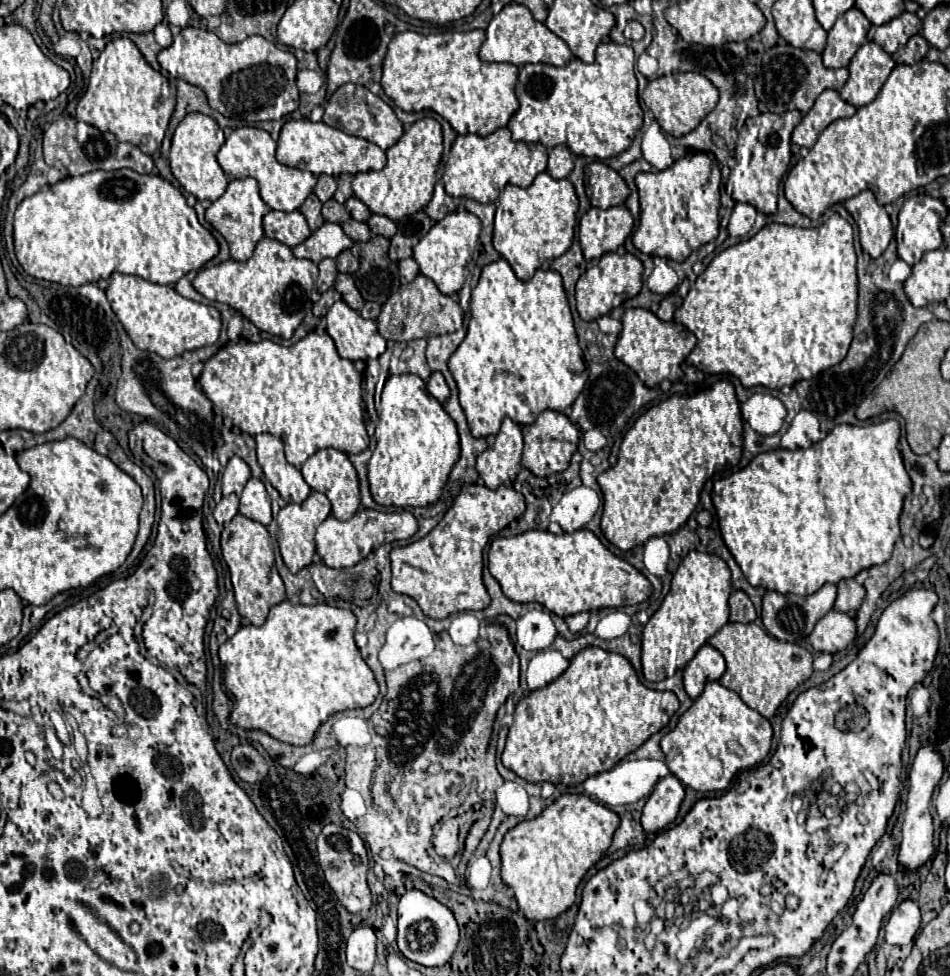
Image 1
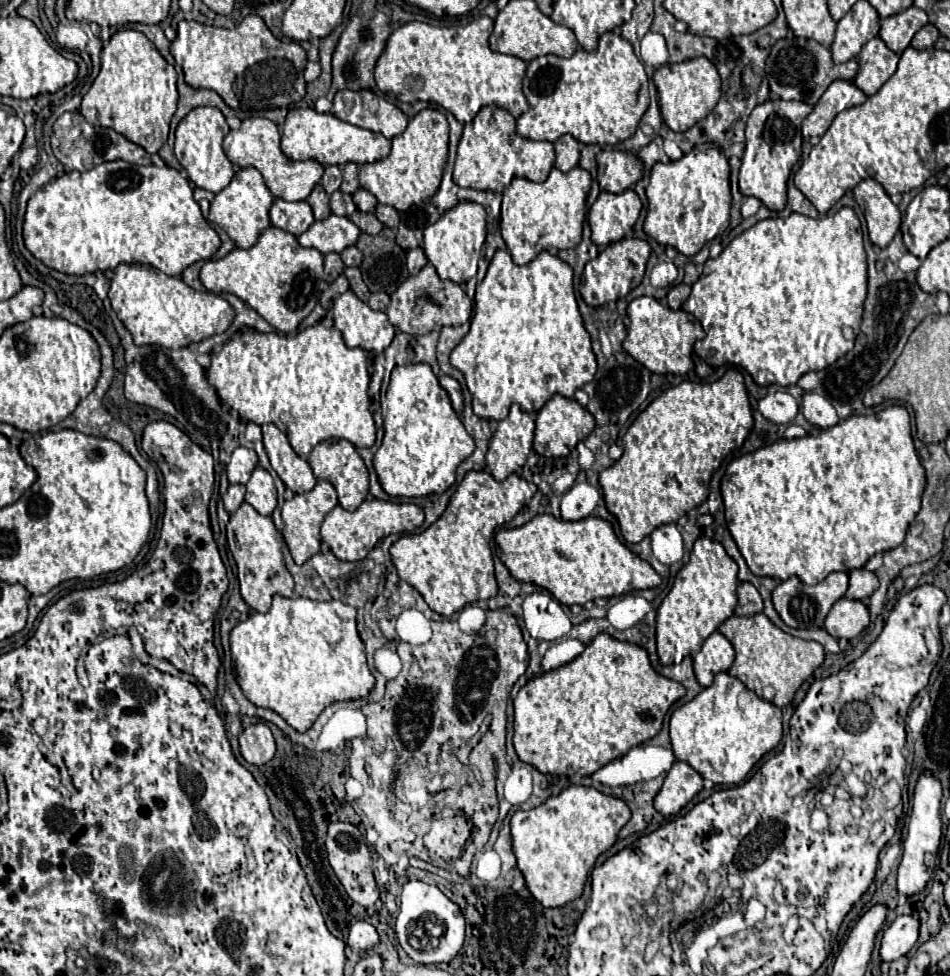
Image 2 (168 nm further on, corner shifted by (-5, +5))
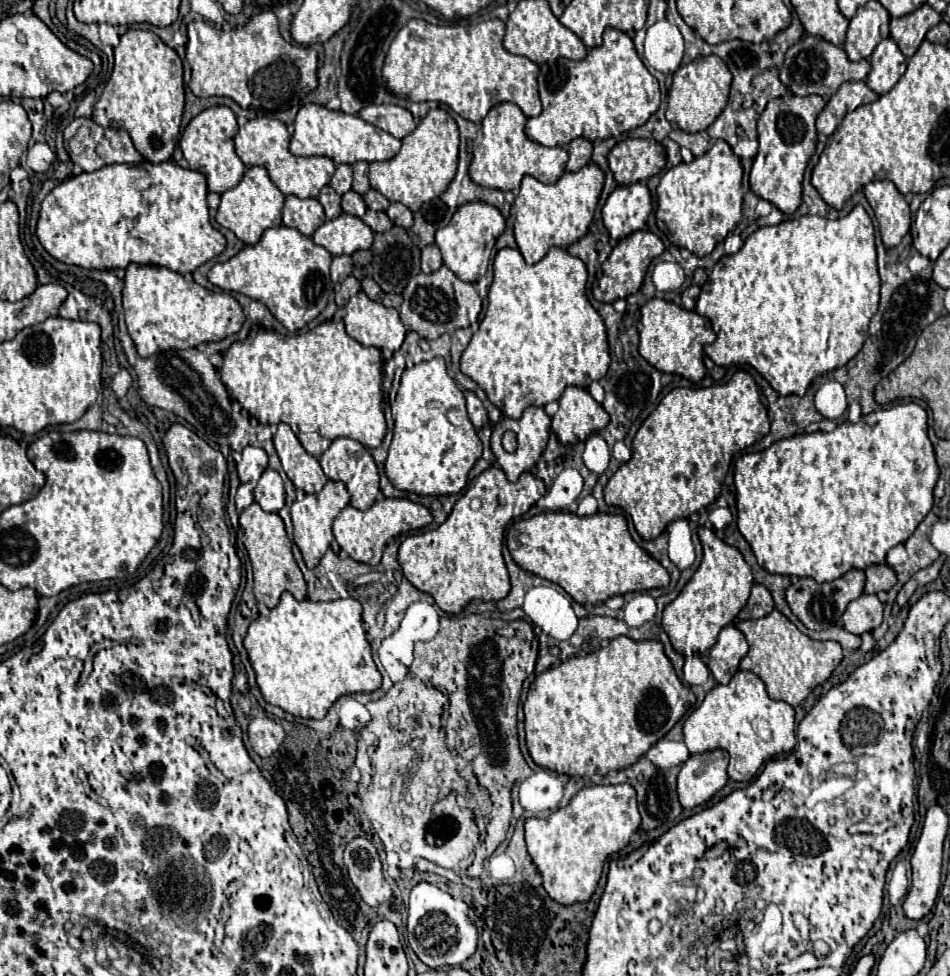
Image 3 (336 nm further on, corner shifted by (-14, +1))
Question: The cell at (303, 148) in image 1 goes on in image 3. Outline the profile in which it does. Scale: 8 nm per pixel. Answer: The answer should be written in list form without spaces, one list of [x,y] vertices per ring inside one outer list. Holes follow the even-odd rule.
[[[306,104],[298,110],[296,114],[296,120],[294,120],[294,134],[292,134],[292,140],[290,140],[290,152],[294,156],[326,156],[330,160],[334,160],[334,164],[356,164],[360,160],[364,162],[384,162],[384,160],[390,160],[398,154],[400,150],[400,140],[390,136],[388,132],[364,122],[362,118],[358,116],[348,116],[344,112],[332,112],[328,110],[326,106],[318,106],[318,104]]]

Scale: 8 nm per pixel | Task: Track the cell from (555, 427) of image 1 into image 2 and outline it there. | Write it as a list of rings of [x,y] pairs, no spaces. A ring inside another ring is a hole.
[[[555,394],[541,410],[537,416],[537,428],[535,428],[535,450],[541,452],[541,456],[567,456],[577,442],[585,440],[593,428],[595,428],[595,418],[587,412],[585,406],[581,406],[575,398],[565,398],[561,394]]]

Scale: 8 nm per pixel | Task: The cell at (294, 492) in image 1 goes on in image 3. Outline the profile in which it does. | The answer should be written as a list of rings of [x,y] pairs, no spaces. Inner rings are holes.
[[[278,424],[278,430],[274,434],[274,448],[286,476],[294,482],[296,488],[304,490],[306,494],[314,494],[324,488],[328,478],[324,476],[318,460],[302,448],[288,424]]]

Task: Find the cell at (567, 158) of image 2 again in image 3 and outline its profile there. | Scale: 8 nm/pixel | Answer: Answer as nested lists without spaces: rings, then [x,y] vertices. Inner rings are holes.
[[[576,138],[568,144],[566,152],[570,154],[570,160],[566,164],[568,170],[576,172],[580,170],[582,166],[586,166],[590,162],[590,156],[592,156],[592,142],[586,140],[586,138]]]

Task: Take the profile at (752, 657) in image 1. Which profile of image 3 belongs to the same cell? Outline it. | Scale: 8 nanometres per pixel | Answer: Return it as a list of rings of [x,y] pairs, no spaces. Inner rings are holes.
[[[770,612],[760,620],[740,620],[736,628],[748,640],[748,654],[740,662],[740,670],[754,672],[766,686],[772,700],[784,700],[790,706],[798,706],[818,684],[830,678],[832,670],[842,660],[842,648],[838,642],[816,642],[804,636],[784,614]]]

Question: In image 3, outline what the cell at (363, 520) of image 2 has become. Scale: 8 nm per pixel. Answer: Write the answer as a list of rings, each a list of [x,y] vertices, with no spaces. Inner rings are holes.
[[[384,498],[382,502],[376,502],[368,510],[356,510],[354,506],[346,506],[338,518],[334,520],[334,538],[338,546],[356,562],[364,562],[370,566],[376,566],[382,558],[384,546],[390,538],[396,538],[400,534],[408,534],[412,530],[424,528],[428,522],[432,522],[432,514],[422,504],[414,504],[404,498]]]

